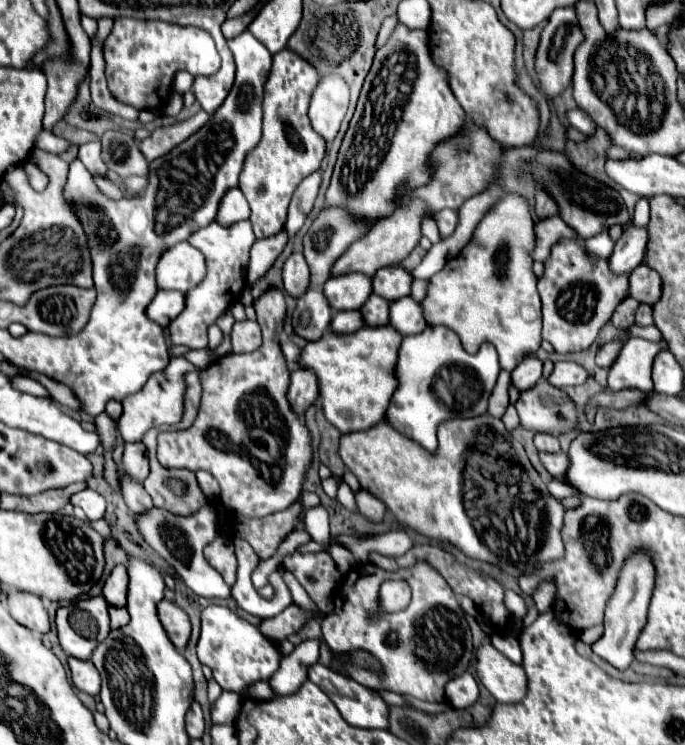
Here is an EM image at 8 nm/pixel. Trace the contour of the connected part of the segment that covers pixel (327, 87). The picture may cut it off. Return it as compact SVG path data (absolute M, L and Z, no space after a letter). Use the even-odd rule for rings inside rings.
M329 73L321 77L309 105L309 119L317 133L321 133L327 143L331 143L339 131L339 125L347 113L349 105L349 89L343 77L337 73Z

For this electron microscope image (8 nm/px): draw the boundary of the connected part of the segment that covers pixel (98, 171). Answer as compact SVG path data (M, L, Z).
M99 141L79 145L79 161L87 167L87 171L93 177L99 177L99 175L107 173L107 167L105 167L105 163L101 159L101 143Z

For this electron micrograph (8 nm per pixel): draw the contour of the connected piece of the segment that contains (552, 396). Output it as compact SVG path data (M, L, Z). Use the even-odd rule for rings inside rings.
M545 379L519 395L517 413L521 425L533 433L563 435L575 431L579 425L575 403Z

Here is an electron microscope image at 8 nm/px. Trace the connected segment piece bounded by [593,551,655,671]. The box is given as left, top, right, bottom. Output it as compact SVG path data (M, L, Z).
M639 551L639 553L631 555L621 569L617 589L607 603L605 633L599 641L593 643L593 651L601 659L605 659L613 667L617 667L619 671L625 671L633 661L633 647L635 647L637 635L643 629L643 625L647 623L647 607L649 607L653 585L655 585L655 569L653 569L651 559L647 557L647 553Z

